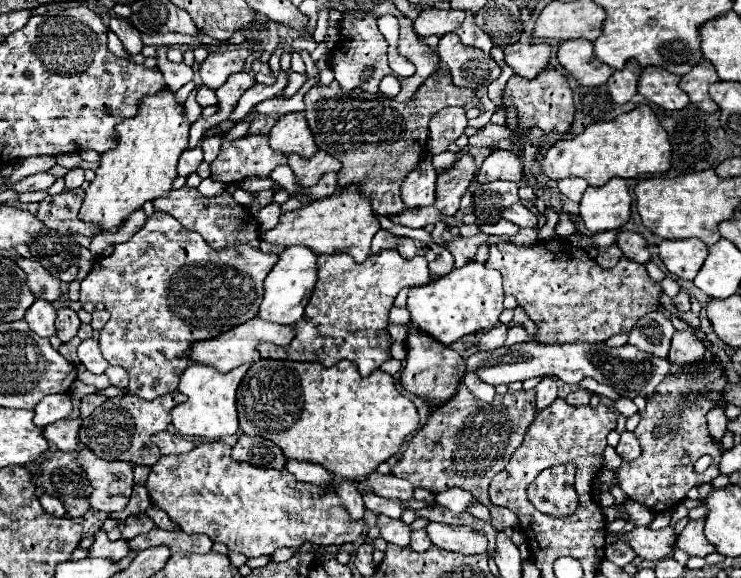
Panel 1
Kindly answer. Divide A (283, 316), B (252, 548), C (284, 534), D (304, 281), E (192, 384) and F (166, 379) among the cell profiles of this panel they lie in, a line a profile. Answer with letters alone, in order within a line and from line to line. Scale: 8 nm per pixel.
A D
B C
E
F

